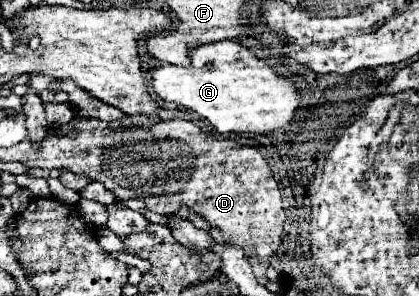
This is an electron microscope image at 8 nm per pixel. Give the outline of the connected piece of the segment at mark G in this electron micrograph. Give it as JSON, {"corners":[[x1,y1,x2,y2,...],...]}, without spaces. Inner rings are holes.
{"corners":[[215,41,189,51,191,65,157,65,151,73,153,91,169,103,197,111,217,133,269,133,291,123,301,93,291,79,275,75,267,61,257,59,237,41]]}

